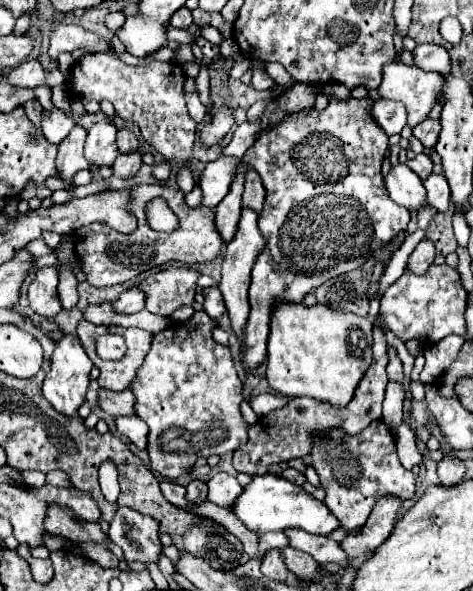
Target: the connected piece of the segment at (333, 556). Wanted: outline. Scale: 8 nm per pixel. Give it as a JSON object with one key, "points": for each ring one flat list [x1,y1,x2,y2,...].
{"points":[[291,528,285,530,287,538,289,538,289,546,301,552,307,552,309,556,313,556,319,564,321,562,337,562,343,568,349,566,349,560,345,556,345,552,339,548,339,544,335,540,331,540,329,536,313,536,307,534,305,530,299,528]]}

